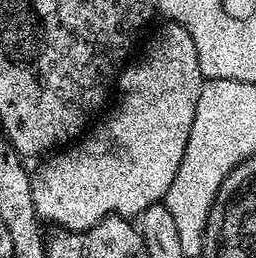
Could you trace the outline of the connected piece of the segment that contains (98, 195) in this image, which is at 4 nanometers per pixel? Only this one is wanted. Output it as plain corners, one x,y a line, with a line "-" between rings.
173,21
163,24
158,40
143,53
142,60
119,74
117,90
126,92
118,108
98,128
95,126
85,137
50,157
55,159
47,158
47,163
31,174
32,201
39,220
58,223
54,225
67,231
86,231
108,215
138,217
153,203
165,200
172,181
176,181
176,169
180,169
180,161
184,161
184,149
188,145
188,133
192,133
192,117
196,117
196,101
200,101
204,76
196,45
192,45
192,33

